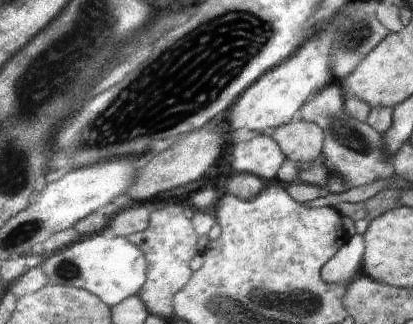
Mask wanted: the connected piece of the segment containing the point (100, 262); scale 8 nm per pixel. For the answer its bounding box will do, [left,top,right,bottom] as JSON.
[41,234,145,308]

